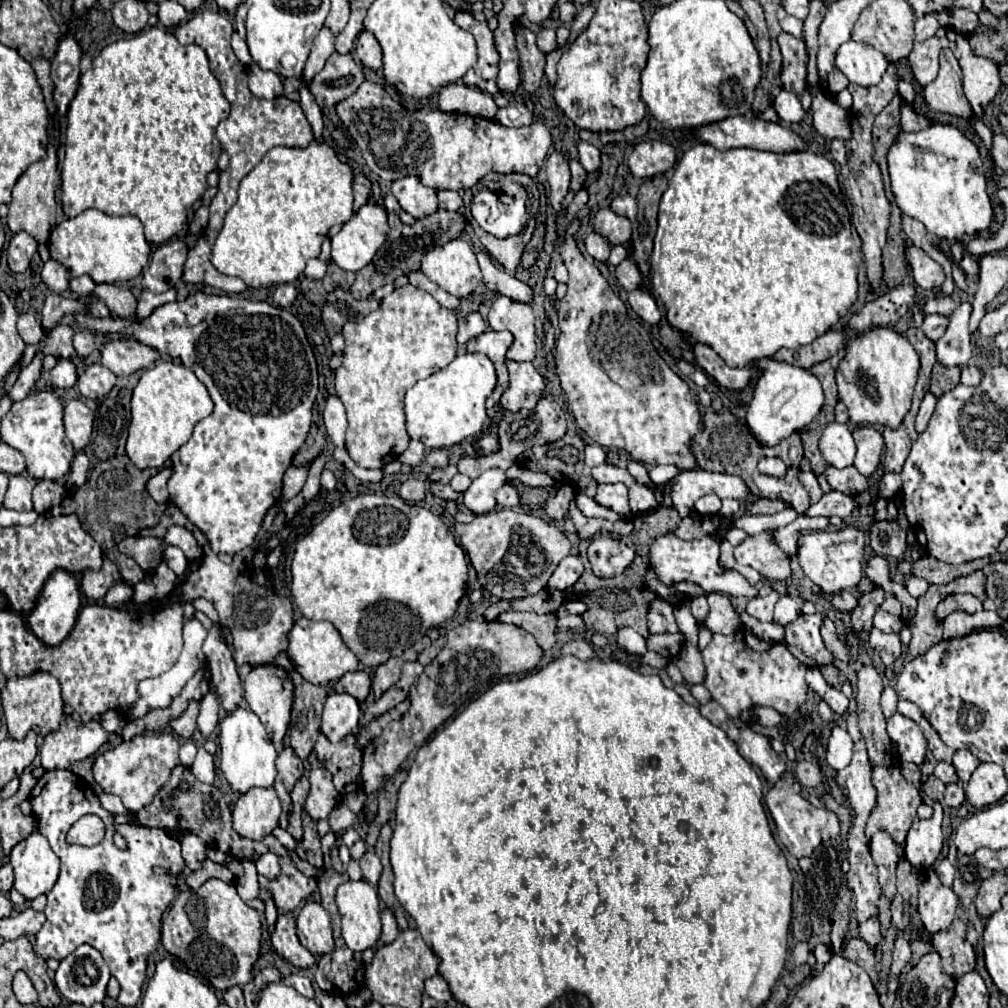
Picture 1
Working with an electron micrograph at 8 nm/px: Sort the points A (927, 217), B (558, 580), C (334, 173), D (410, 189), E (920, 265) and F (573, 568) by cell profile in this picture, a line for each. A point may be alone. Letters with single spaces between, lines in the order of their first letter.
A
B F
C
D
E

